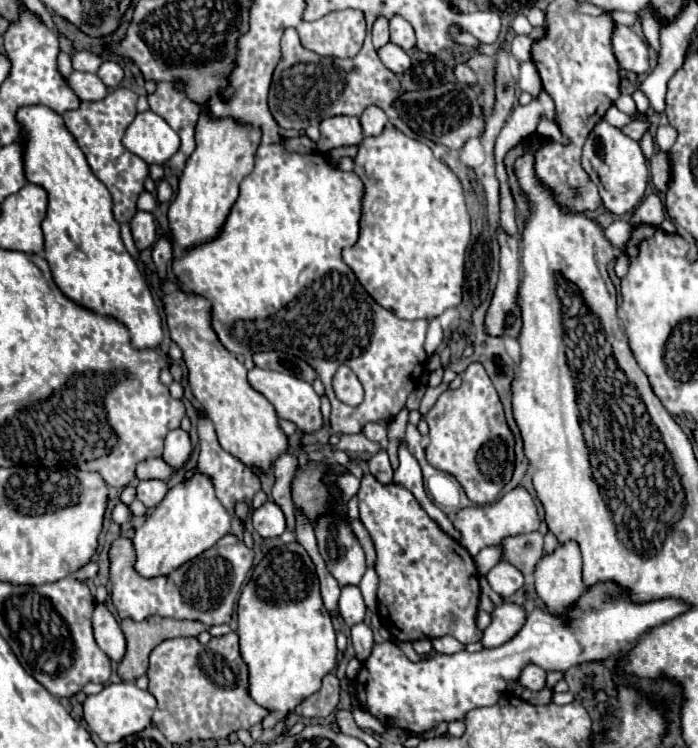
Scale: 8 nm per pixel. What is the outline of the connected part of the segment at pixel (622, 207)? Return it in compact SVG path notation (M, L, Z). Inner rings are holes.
M600 120L586 138L586 144L582 148L582 168L598 186L604 208L616 216L634 210L646 192L648 164L640 150L640 144L624 136L616 126L610 126L606 120Z

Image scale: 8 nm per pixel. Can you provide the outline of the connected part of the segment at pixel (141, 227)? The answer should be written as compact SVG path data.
M138 210L134 214L134 218L130 220L130 230L132 230L132 236L134 236L134 242L136 242L138 250L150 248L156 240L156 224L154 224L152 212Z

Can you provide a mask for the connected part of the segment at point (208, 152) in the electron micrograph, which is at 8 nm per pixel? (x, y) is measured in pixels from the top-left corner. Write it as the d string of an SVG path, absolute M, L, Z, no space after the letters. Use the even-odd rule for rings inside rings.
M202 116L196 124L196 150L186 162L186 168L180 176L178 194L168 208L168 224L174 244L188 252L194 246L214 240L238 198L240 182L254 168L254 154L260 144L260 132L236 124L236 120L216 120Z

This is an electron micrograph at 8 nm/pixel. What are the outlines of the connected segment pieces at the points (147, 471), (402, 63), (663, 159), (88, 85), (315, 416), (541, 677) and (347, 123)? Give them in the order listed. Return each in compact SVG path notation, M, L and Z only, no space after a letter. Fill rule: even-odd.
M164 458L144 460L144 462L140 462L138 468L136 468L136 476L138 476L138 480L150 480L150 478L168 480L172 474L174 474L174 468L172 468Z
M388 42L384 48L380 48L380 52L378 52L378 56L380 56L380 60L384 62L384 66L388 68L388 70L392 70L394 74L404 74L408 68L410 68L410 58L408 58L408 54L400 48L400 46L396 46L396 44L392 44L392 42Z
M654 152L650 158L650 174L658 192L666 192L670 184L670 158L666 152Z
M72 72L68 76L68 84L70 88L78 94L80 100L86 102L98 102L104 100L108 94L108 88L104 86L104 82L96 76L96 74L88 74L88 72Z
M252 368L248 372L248 382L254 390L258 390L260 394L264 394L268 398L268 402L274 406L274 410L278 412L280 418L294 422L302 434L318 432L323 426L320 396L314 392L312 384L308 384L308 382L304 382L292 374L282 374L282 372L262 370L262 368Z
M528 664L528 666L522 670L518 682L520 682L522 686L530 688L530 690L542 690L542 688L544 688L544 682L546 682L546 670L542 670L542 668L536 666L536 664Z
M332 116L322 120L320 124L320 140L318 140L318 150L320 152L330 152L332 148L338 146L350 146L350 144L360 144L364 140L360 120L354 116Z

